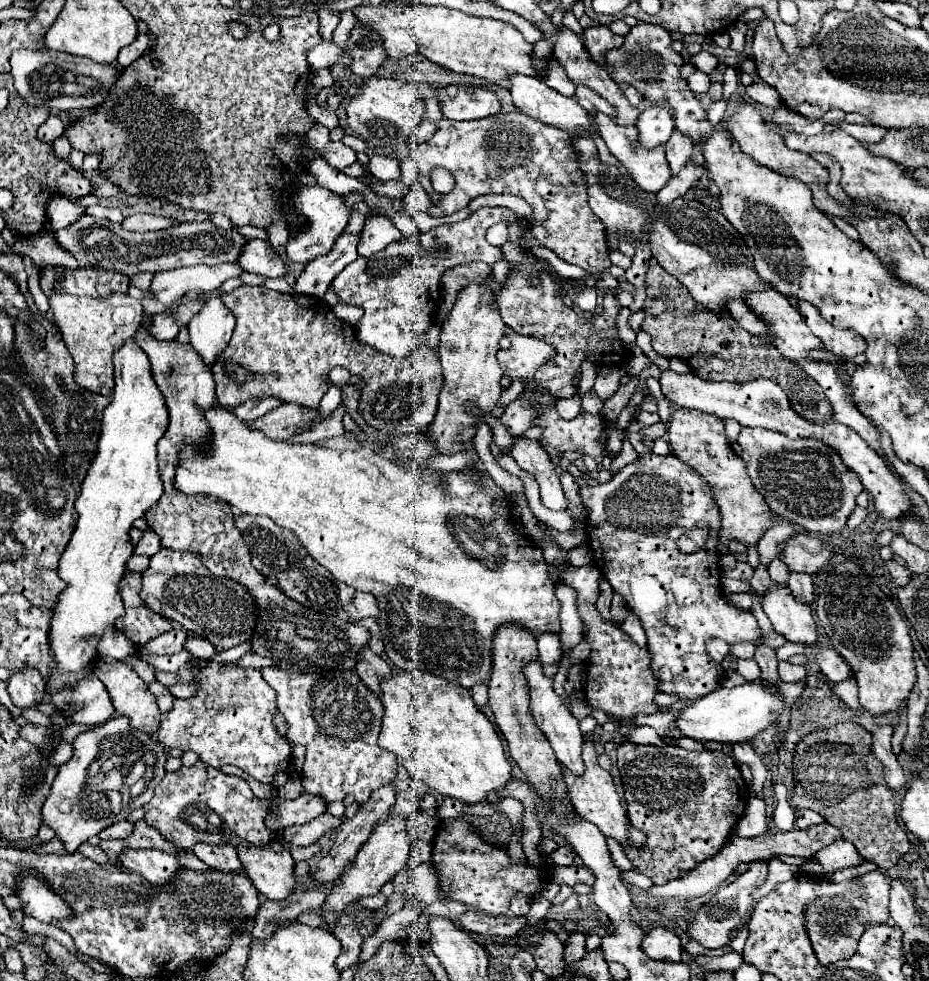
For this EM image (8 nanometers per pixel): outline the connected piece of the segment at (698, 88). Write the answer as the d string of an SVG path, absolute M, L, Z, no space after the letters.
M696 71L694 75L688 77L688 85L690 85L690 89L692 89L694 93L708 93L708 89L710 89L710 79L708 79L706 73Z

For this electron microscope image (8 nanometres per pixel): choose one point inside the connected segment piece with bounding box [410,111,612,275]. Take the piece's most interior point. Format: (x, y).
(510, 153)

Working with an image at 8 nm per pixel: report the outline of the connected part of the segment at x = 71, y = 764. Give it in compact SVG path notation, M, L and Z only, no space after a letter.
M116 715L98 727L82 731L72 743L74 755L70 757L70 761L58 767L58 775L52 783L50 795L42 805L42 823L50 825L56 831L56 837L60 837L66 843L68 853L74 853L84 841L88 841L92 835L98 835L102 829L114 823L114 817L110 815L106 815L106 821L98 821L98 815L90 811L90 799L82 797L82 785L86 785L86 769L90 769L90 761L94 761L94 757L102 753L102 745L106 745L106 741L118 741L118 737L126 733L126 725L130 725L130 721L126 721L126 717Z

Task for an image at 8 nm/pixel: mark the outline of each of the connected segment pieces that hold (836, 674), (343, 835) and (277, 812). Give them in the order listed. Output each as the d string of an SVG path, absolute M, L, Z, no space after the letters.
M826 649L826 651L818 653L814 661L816 661L816 665L820 667L820 671L822 671L830 681L834 681L834 683L840 683L840 681L848 679L850 673L852 673L850 665L848 665L836 651L832 651L832 649Z
M390 781L390 783L386 783L384 787L380 787L378 791L374 791L372 797L370 797L370 801L366 801L366 805L360 807L360 811L356 813L356 817L344 821L344 825L342 825L340 831L336 833L334 847L332 847L330 855L326 855L326 857L318 863L318 869L314 871L314 877L320 879L320 881L336 879L336 877L344 871L346 863L354 861L354 857L356 857L360 845L368 839L368 835L372 833L372 829L374 829L380 821L386 821L386 819L390 817L390 807L394 805L394 801L396 801L396 785L394 785L394 781Z
M304 793L298 799L274 797L270 803L272 807L266 817L266 827L278 833L290 825L304 825L326 811L326 801L322 797L312 797L310 793Z

